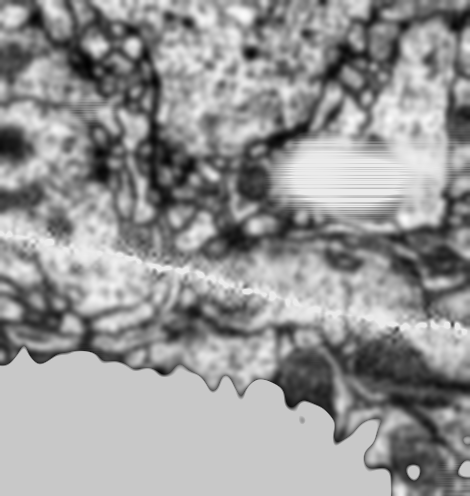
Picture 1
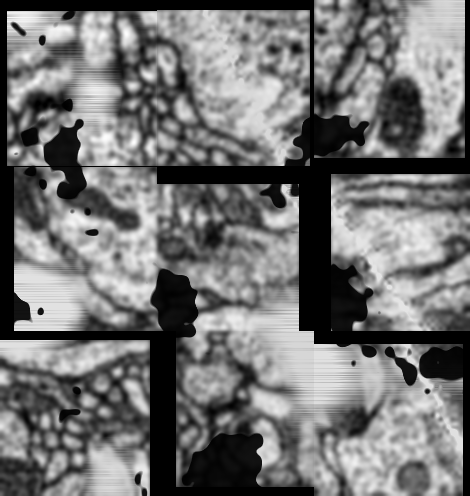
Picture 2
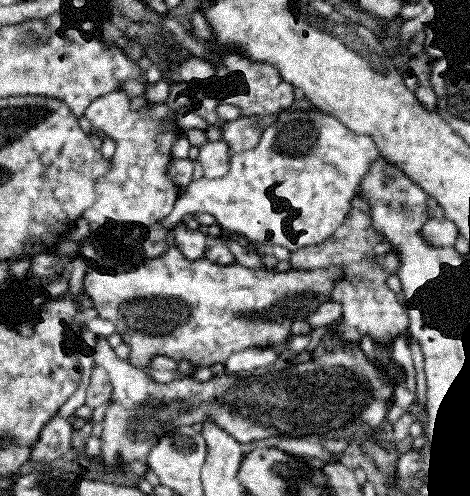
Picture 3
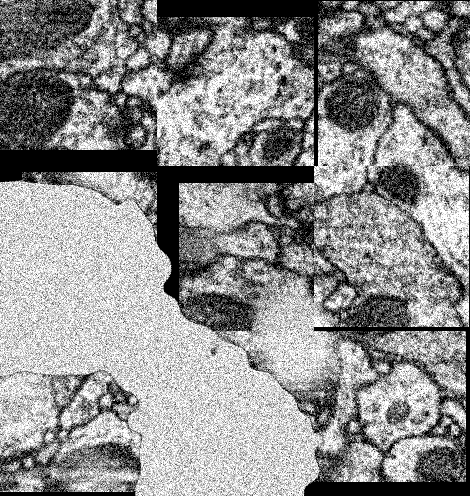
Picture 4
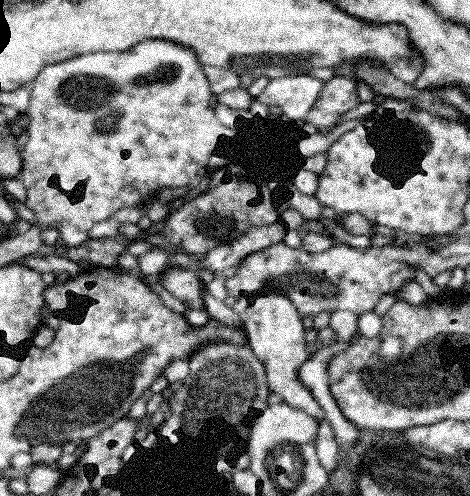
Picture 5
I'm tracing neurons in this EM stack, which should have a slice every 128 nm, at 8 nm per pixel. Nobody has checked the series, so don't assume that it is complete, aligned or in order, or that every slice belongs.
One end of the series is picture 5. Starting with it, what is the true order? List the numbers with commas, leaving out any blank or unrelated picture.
5, 3, 4, 1, 2

